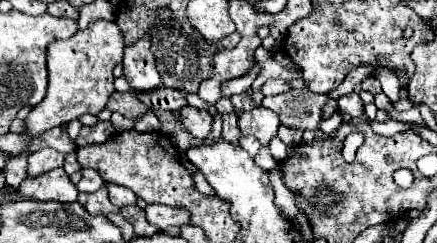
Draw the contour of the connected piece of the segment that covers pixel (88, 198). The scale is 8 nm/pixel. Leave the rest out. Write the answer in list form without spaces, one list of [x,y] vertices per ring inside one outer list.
[[[105,186],[101,190],[95,190],[95,192],[81,192],[79,198],[77,198],[91,214],[111,214],[111,212],[119,212],[117,206],[113,206],[109,202],[109,196],[107,196],[107,190]]]

